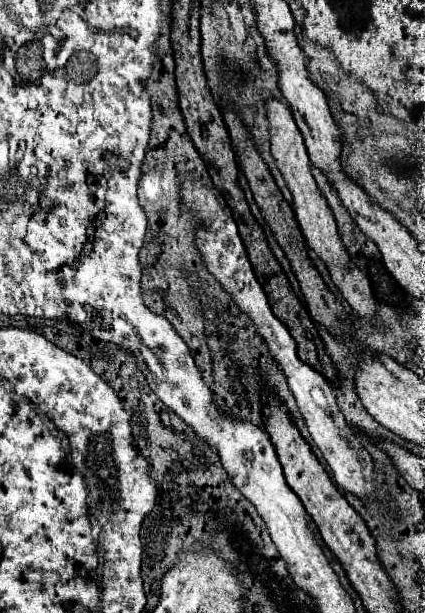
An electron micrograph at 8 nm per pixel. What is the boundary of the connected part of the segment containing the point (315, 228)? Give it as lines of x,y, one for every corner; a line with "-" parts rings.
268,100
268,120
270,120
270,134
272,134
272,156
276,160
278,170
282,172
292,196
294,196
294,214
296,220
302,228
302,234
308,242
308,246
322,258
322,262
326,264
332,282
338,286
338,290
342,292
342,296
346,298
346,302
352,306
352,310
362,316
362,318
372,318
376,314
376,300
372,296
370,290
370,282
368,276
356,268
356,264
350,260
348,250
344,248
338,232
336,232
336,222
334,216
324,200
324,196
320,194
316,180
310,172
310,160
308,160
308,152
302,140
302,134
288,110
286,104
278,102
278,100

